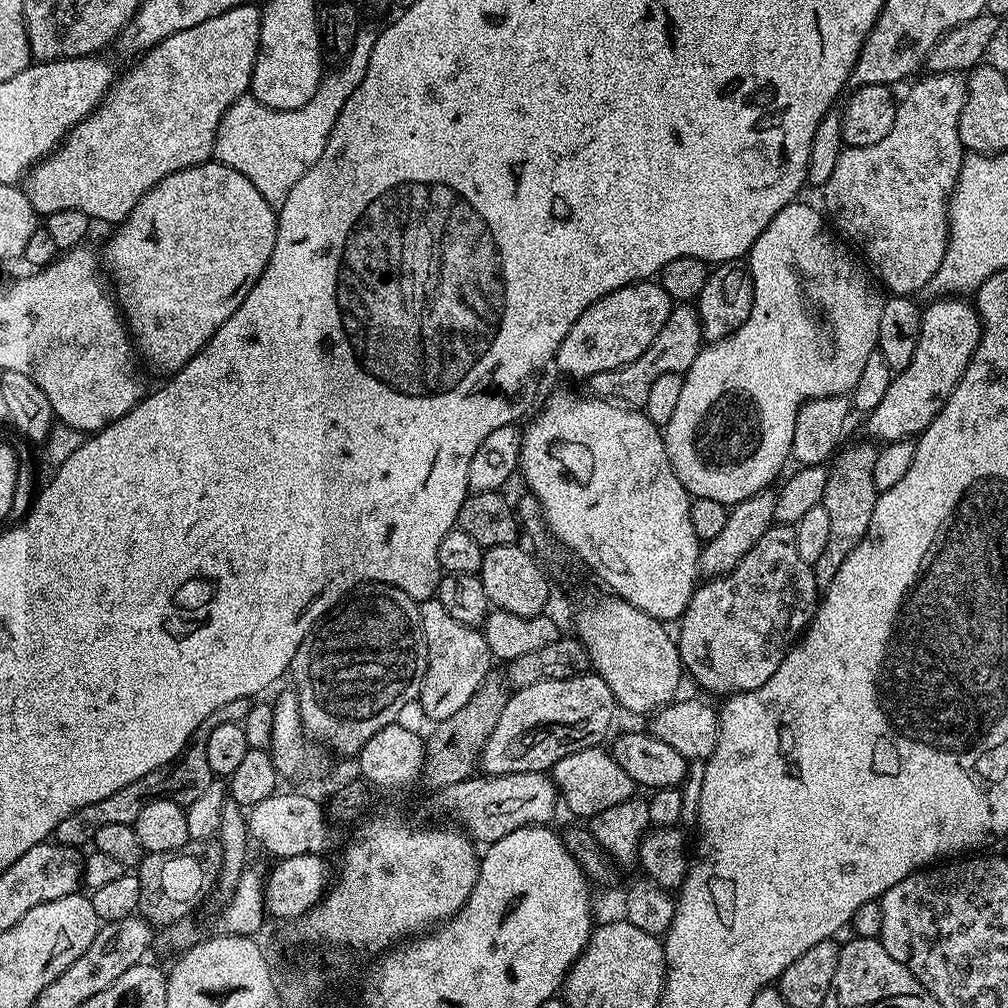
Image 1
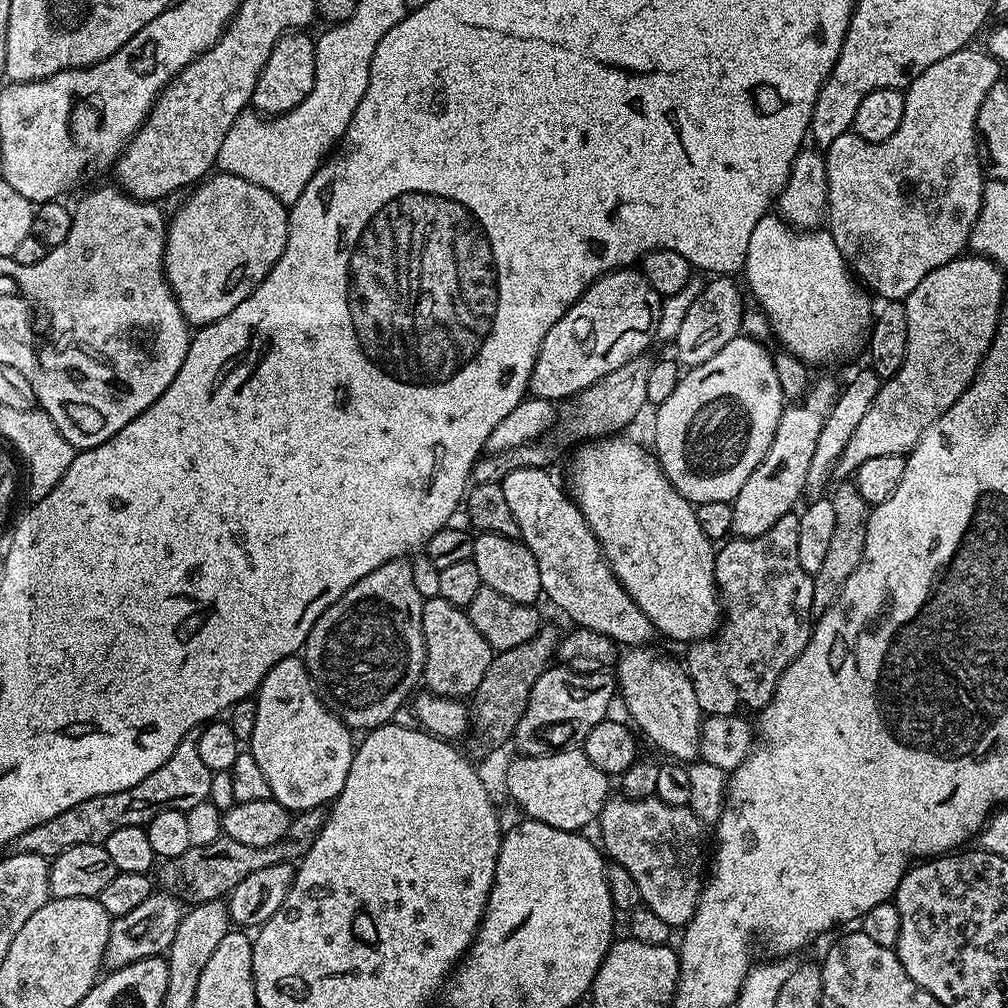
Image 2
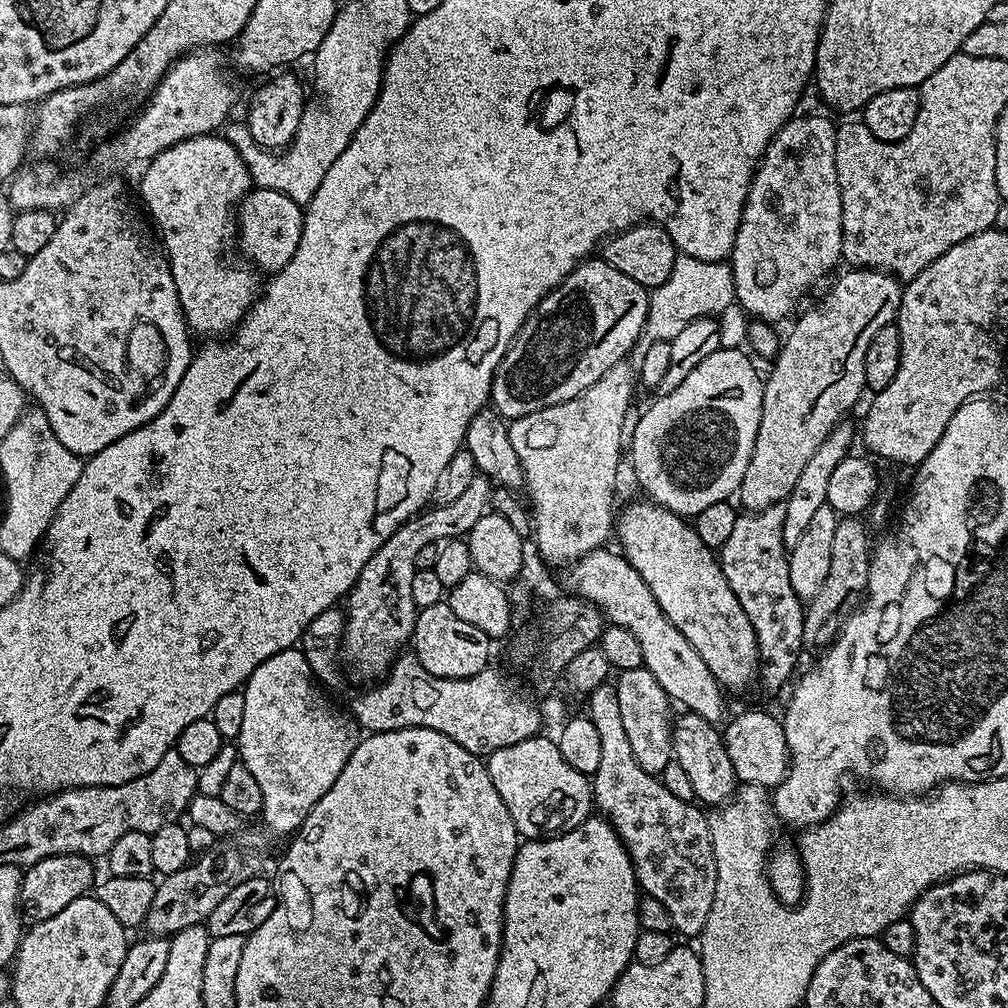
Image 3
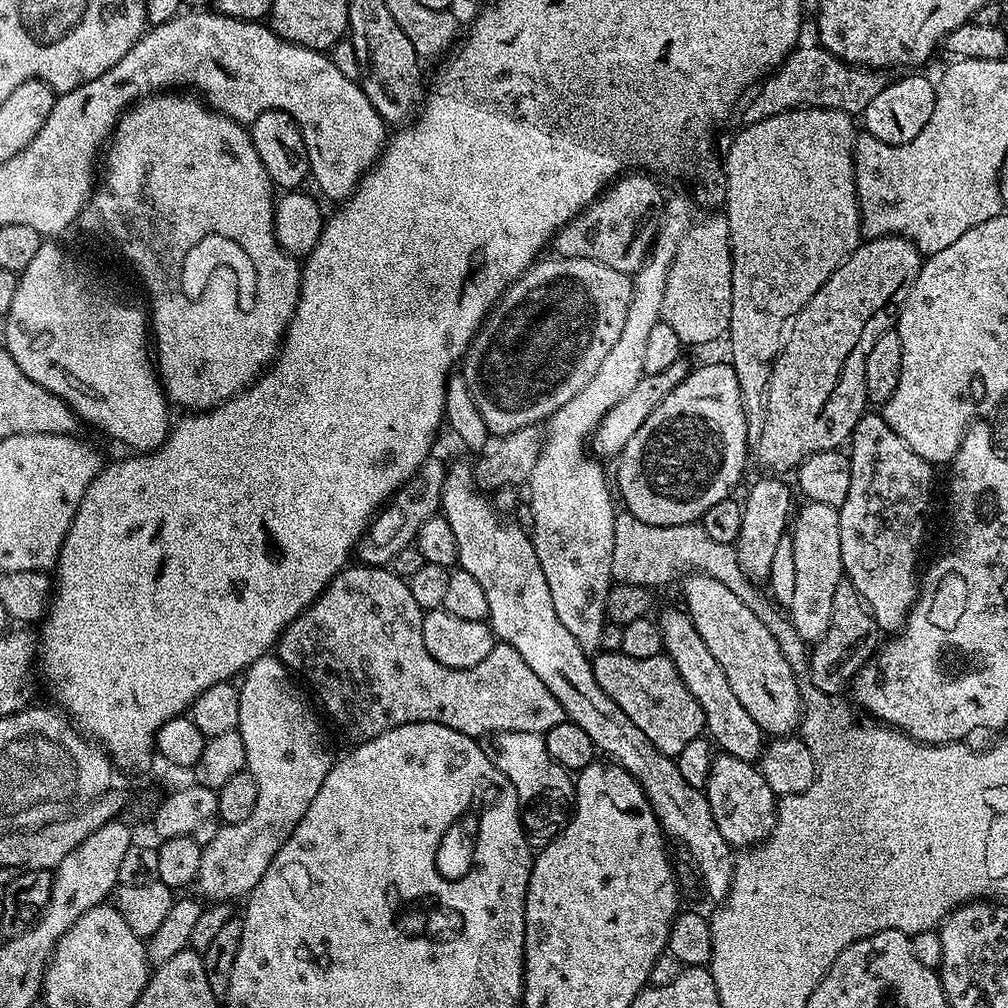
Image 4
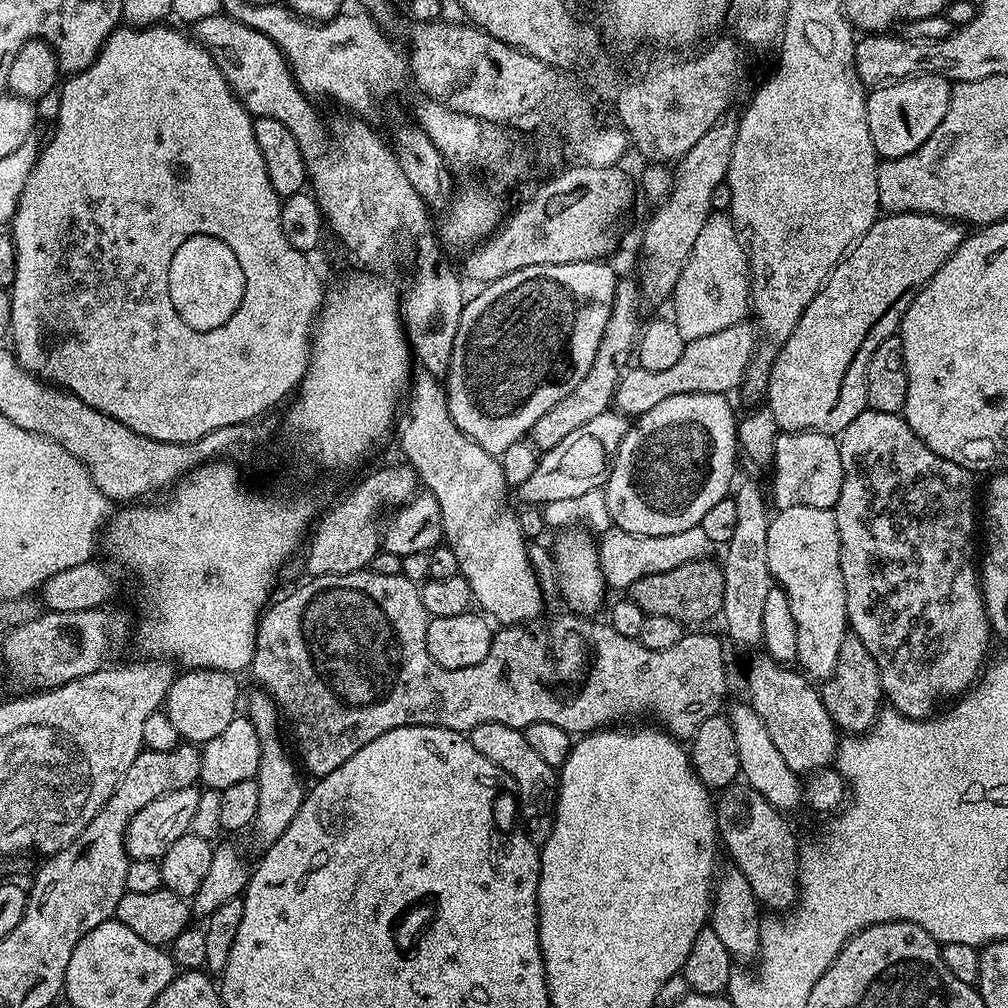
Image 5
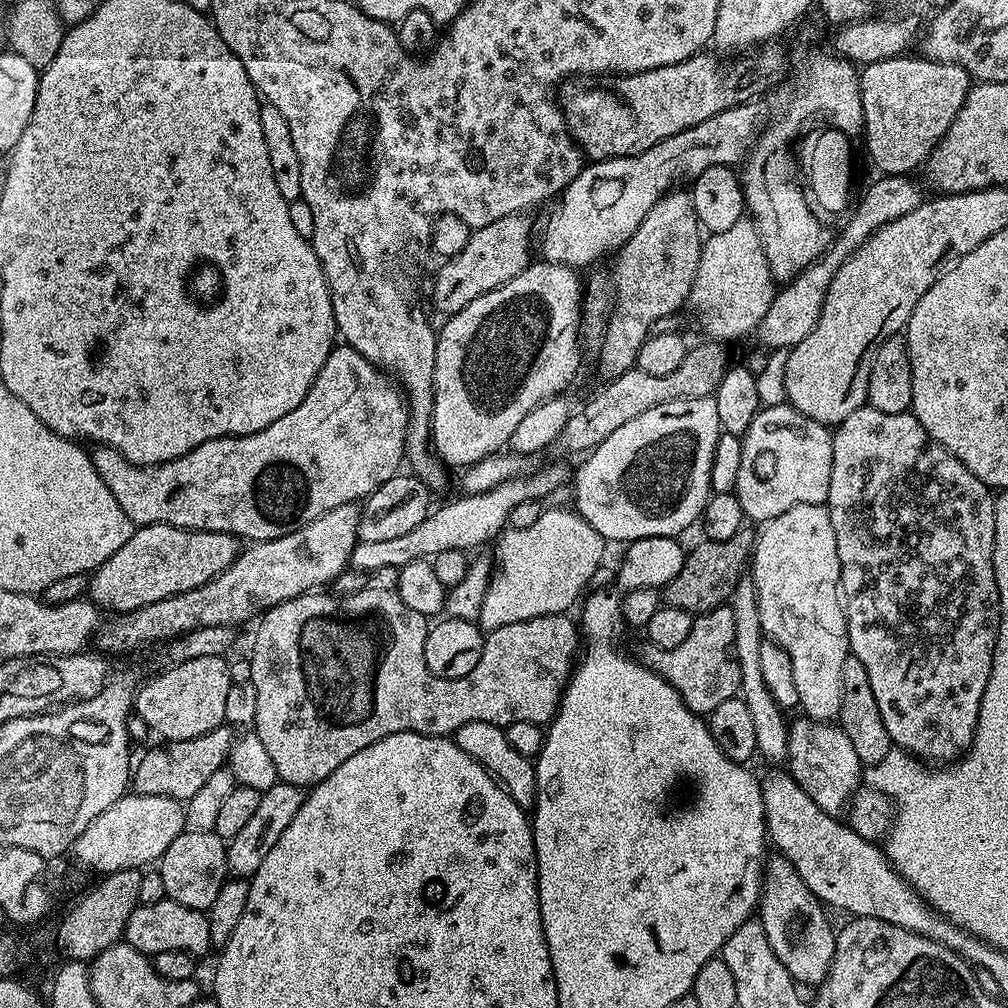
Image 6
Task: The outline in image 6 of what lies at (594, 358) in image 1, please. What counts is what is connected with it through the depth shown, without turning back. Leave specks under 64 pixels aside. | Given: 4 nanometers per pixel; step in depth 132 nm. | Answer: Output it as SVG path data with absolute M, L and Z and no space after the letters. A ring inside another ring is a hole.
M547 262L529 263L527 268L522 270L522 274L518 274L514 278L510 278L510 282L506 282L502 286L498 286L494 290L490 290L486 294L482 294L482 298L474 298L474 302L470 302L470 306L466 306L460 312L455 312L453 316L447 317L443 322L444 325L439 325L438 335L436 337L436 357L434 358L434 402L432 403L432 447L437 456L444 461L451 469L463 469L470 464L477 464L482 458L491 456L492 453L501 451L507 445L510 434L514 434L514 430L518 427L518 422L522 422L522 418L526 418L526 414L530 414L530 410L534 410L534 406L538 406L543 400L551 400L554 396L559 396L565 390L564 387L571 382L576 376L576 370L580 366L580 344L576 339L580 336L580 328L582 329L582 280L576 277L577 269L566 264L549 264Z

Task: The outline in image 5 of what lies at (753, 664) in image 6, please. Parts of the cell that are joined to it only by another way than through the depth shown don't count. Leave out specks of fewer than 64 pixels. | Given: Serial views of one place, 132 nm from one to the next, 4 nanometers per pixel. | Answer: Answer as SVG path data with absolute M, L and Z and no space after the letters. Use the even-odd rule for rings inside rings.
M748 480L740 489L735 489L731 497L738 513L734 534L723 549L724 560L724 607L722 621L728 636L740 648L752 648L762 641L762 609L766 603L766 594L774 586L770 557L766 551L766 534L770 519L769 501L766 492L759 488L754 481Z

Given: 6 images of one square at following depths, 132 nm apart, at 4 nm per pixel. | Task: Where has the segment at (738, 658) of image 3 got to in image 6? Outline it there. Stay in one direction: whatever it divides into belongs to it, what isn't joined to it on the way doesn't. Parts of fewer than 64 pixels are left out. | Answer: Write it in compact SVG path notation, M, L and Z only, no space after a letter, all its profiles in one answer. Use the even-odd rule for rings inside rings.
M799 718L788 725L787 771L793 780L826 810L839 817L847 809L853 792L862 784L862 765L850 738L835 723Z

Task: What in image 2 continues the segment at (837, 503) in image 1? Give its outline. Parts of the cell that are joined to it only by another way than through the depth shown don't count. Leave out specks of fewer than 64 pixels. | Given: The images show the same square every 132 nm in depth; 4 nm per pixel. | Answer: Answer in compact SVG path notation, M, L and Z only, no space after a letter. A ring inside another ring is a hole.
M840 482L835 485L836 493L830 496L834 506L834 534L826 558L822 561L822 570L818 570L812 577L814 586L813 613L825 612L838 598L842 586L846 586L846 578L858 570L858 562L862 562L862 550L866 550L866 526L870 505L862 494L858 494L855 483Z

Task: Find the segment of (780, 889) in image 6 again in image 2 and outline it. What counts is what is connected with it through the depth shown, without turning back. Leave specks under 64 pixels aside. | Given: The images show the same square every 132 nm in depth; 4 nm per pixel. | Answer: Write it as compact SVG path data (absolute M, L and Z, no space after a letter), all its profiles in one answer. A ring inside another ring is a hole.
M632 646L628 652L619 657L614 669L615 679L618 681L618 692L624 695L624 704L632 715L631 723L638 729L639 735L649 740L656 748L665 752L665 757L676 762L692 762L700 754L700 729L702 727L702 713L698 706L698 698L694 695L694 686L690 682L685 665L660 652L655 652L652 646Z

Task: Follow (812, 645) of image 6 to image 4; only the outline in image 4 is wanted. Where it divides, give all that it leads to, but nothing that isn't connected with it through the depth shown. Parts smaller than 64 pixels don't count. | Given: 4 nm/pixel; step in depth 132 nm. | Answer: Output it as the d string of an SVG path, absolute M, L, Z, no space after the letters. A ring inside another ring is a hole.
M805 503L805 508L795 513L790 524L794 548L794 602L790 609L796 632L807 642L824 637L830 626L830 609L834 590L842 582L842 538L840 537L840 513L834 506Z

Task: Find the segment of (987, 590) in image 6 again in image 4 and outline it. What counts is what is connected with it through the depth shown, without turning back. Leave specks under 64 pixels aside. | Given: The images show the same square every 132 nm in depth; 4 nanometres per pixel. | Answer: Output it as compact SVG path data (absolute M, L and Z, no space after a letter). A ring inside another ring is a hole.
M865 414L854 426L850 437L852 452L847 453L850 462L850 491L842 502L840 513L840 537L842 538L842 566L847 583L858 590L860 599L868 607L881 633L896 634L908 621L908 611L916 603L918 595L918 572L920 547L928 532L928 515L936 500L937 469L926 458L914 454L894 430L885 422L883 415Z

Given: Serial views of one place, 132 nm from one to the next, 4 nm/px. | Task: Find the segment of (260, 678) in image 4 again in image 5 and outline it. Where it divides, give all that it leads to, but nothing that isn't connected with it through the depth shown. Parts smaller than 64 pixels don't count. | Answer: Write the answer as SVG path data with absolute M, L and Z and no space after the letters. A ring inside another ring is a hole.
M262 690L255 691L251 694L248 709L246 709L247 718L254 726L262 748L258 774L255 778L258 782L258 814L254 833L256 832L256 840L260 846L267 846L273 844L278 838L282 838L286 826L294 822L294 814L298 814L306 795L306 784L300 781L301 769L294 762L294 765L292 764L278 738L280 715L276 705L268 693Z

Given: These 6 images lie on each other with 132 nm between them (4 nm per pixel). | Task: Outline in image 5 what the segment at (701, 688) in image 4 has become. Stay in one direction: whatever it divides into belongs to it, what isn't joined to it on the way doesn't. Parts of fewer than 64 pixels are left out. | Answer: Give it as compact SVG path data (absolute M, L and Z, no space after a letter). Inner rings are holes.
M751 703L736 704L726 712L728 721L734 726L734 739L738 741L738 758L740 762L740 776L743 783L749 784L766 802L770 802L781 812L791 813L791 808L802 804L802 780L797 773L786 766L786 758L774 746L766 730L766 722L758 718L758 714L752 708Z

